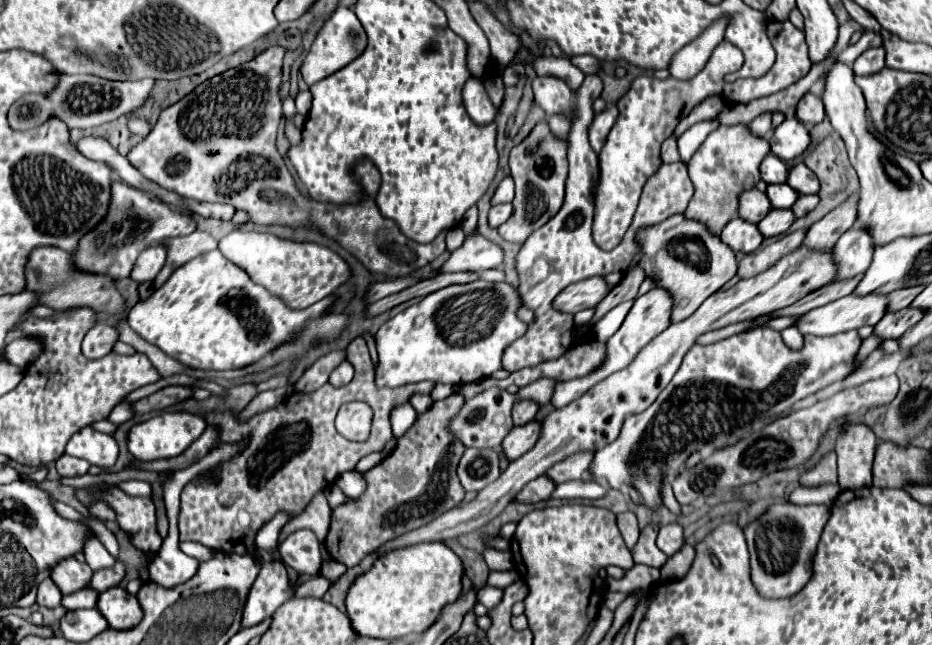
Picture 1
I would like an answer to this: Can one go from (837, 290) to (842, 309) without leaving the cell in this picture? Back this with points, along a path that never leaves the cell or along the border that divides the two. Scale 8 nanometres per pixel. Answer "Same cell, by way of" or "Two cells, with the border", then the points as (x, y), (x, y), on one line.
Two cells, with the border (801, 316), (804, 313), (808, 313), (808, 311), (822, 307), (822, 305), (827, 305), (832, 301), (837, 301), (842, 297), (854, 294)

